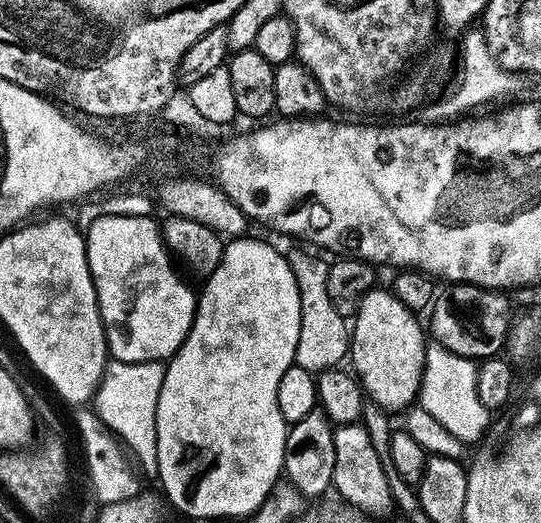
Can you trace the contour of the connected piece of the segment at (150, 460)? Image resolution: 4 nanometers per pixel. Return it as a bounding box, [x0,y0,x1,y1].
[93,360,166,479]

